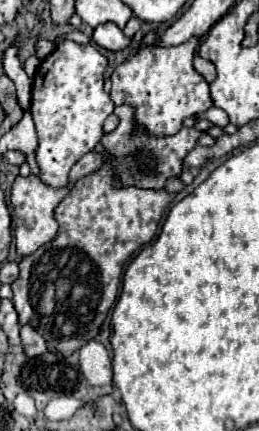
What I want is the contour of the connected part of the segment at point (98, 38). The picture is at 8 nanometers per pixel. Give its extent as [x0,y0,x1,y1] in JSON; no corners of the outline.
[94,22,130,50]

